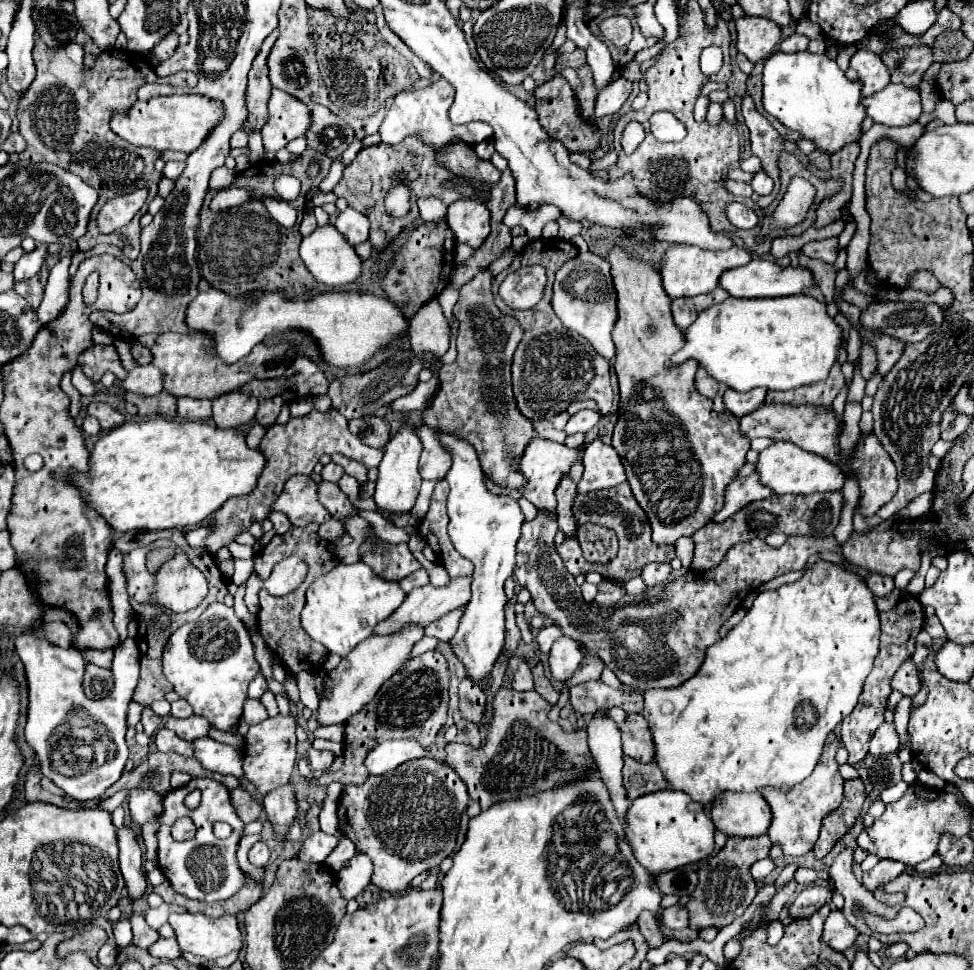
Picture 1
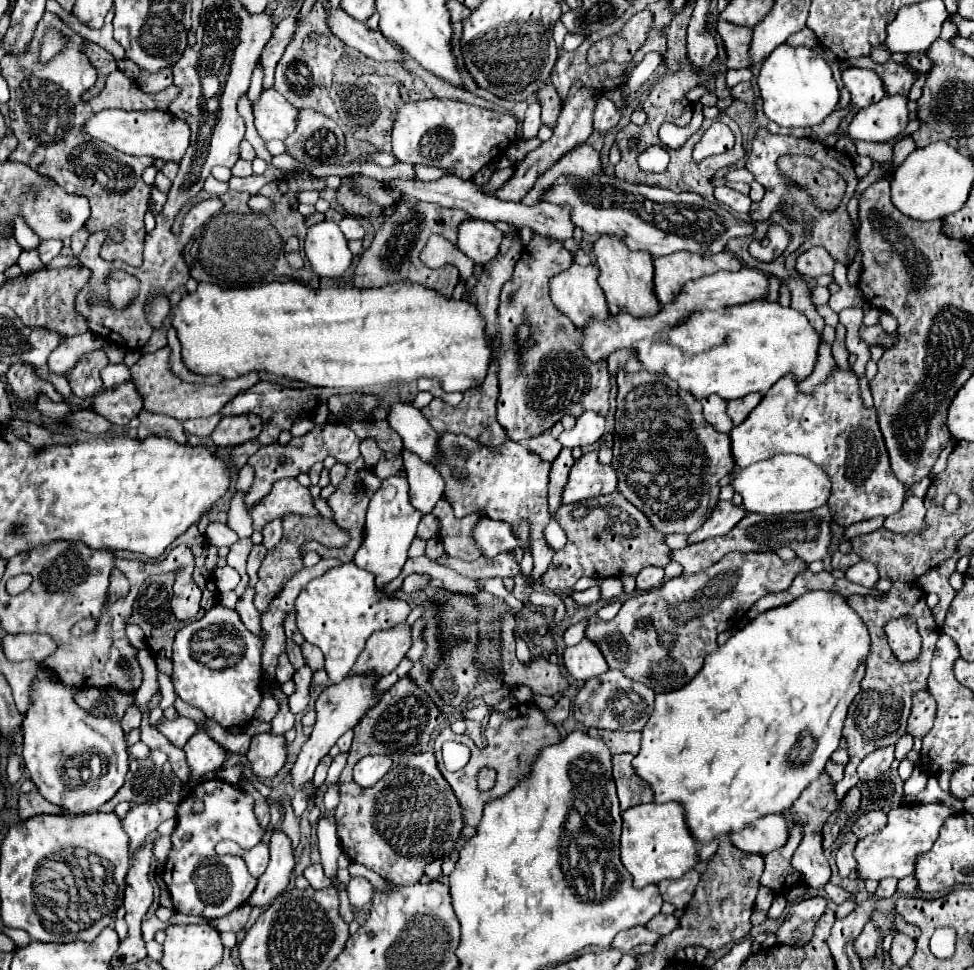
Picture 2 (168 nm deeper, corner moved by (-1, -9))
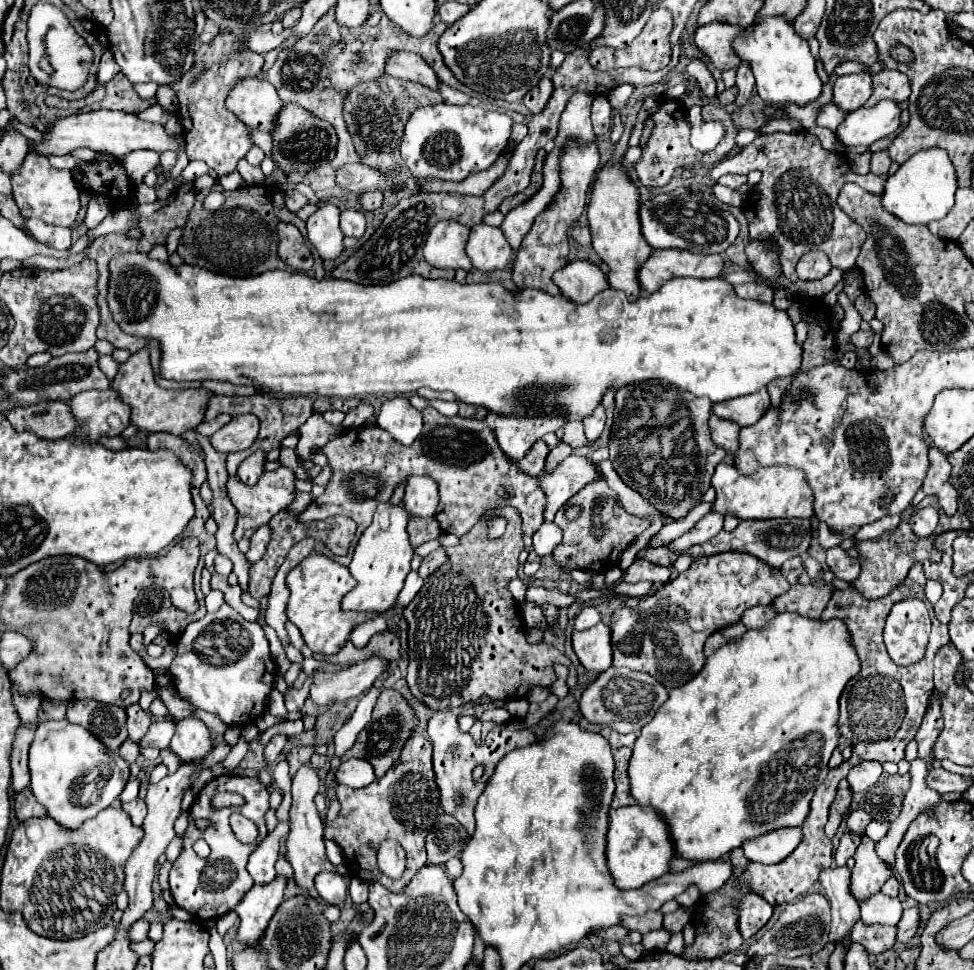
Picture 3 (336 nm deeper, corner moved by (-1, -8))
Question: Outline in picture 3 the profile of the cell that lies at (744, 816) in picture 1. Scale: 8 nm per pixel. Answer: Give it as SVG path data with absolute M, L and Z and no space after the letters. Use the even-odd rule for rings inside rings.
M781 828L777 832L769 832L765 836L753 838L743 844L743 852L749 860L761 864L777 864L785 860L793 848L801 842L801 828Z

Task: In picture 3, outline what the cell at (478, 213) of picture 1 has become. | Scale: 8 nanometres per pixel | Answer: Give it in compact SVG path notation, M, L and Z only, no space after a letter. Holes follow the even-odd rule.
M487 224L471 228L467 242L467 256L477 270L481 272L505 270L511 262L511 254L513 250L499 228Z

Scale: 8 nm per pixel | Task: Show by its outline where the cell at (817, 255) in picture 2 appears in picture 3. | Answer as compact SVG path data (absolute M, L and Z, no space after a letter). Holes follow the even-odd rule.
M807 252L797 262L797 276L801 280L819 280L831 270L829 258L823 252Z

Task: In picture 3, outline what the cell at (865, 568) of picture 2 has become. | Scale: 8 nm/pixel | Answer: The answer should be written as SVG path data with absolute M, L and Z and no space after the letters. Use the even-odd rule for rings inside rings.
M841 546L829 548L825 562L827 562L829 570L835 574L835 578L841 578L841 580L847 580L847 582L855 580L859 576L859 570L861 570L859 560L851 558Z

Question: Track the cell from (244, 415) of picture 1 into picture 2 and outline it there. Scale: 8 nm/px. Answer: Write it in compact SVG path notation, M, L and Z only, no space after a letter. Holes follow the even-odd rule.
M255 413L223 415L211 437L217 447L229 447L229 445L235 447L255 439L261 433L261 427L263 427L261 417L257 417Z

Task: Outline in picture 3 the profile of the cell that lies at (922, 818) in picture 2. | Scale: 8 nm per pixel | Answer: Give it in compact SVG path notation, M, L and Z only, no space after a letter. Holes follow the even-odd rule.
M863 836L855 852L855 868L851 874L851 894L855 900L865 900L881 890L887 878L891 878L889 866L875 854L875 842Z

